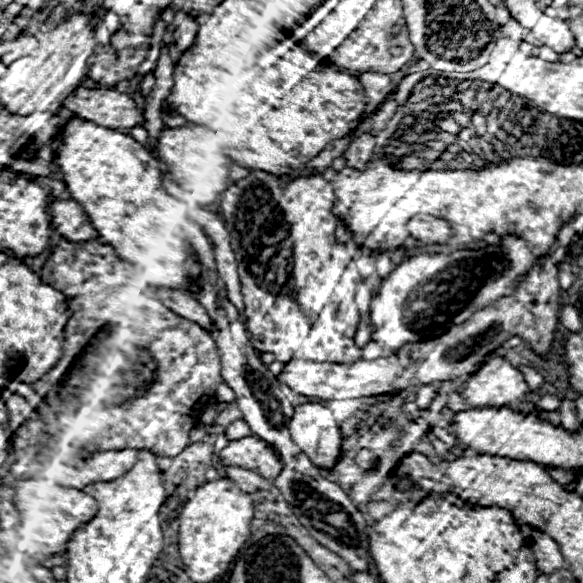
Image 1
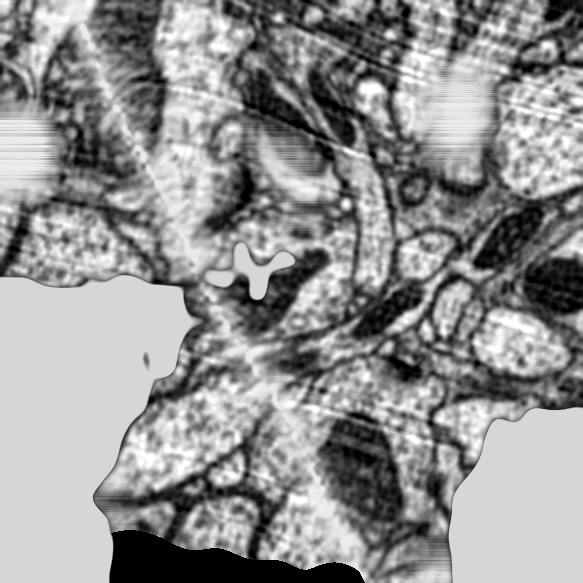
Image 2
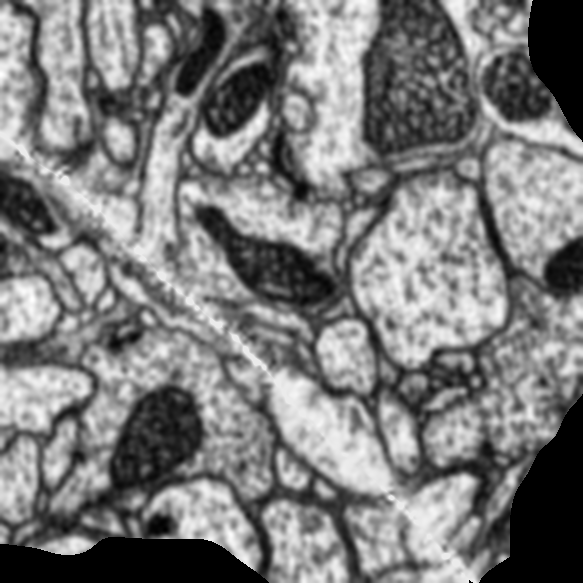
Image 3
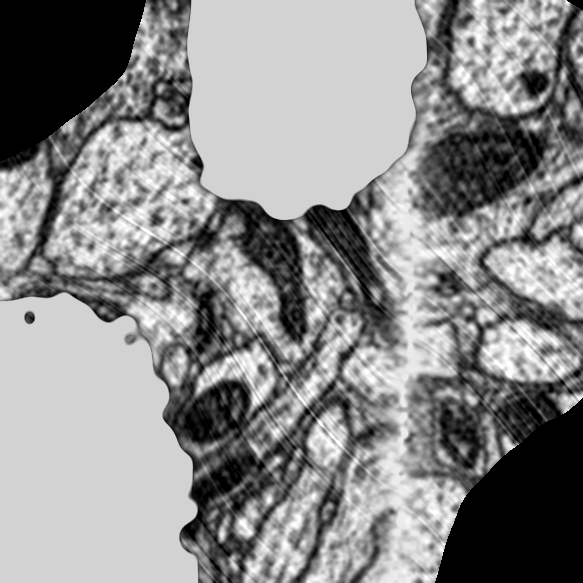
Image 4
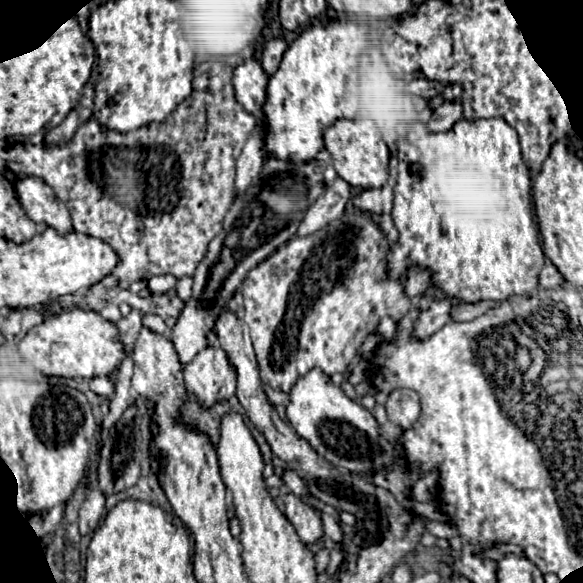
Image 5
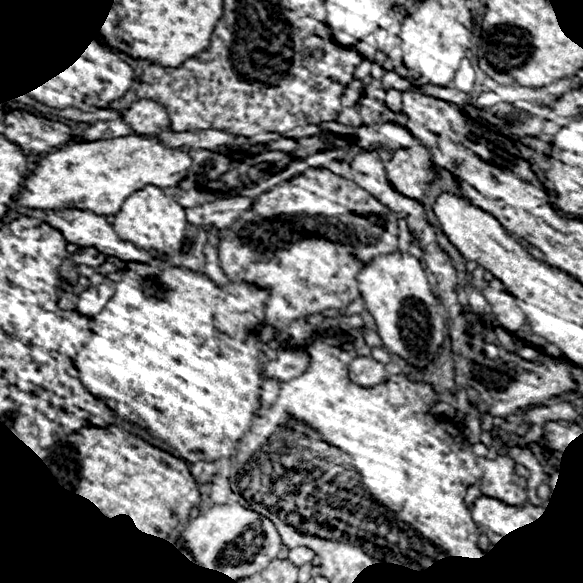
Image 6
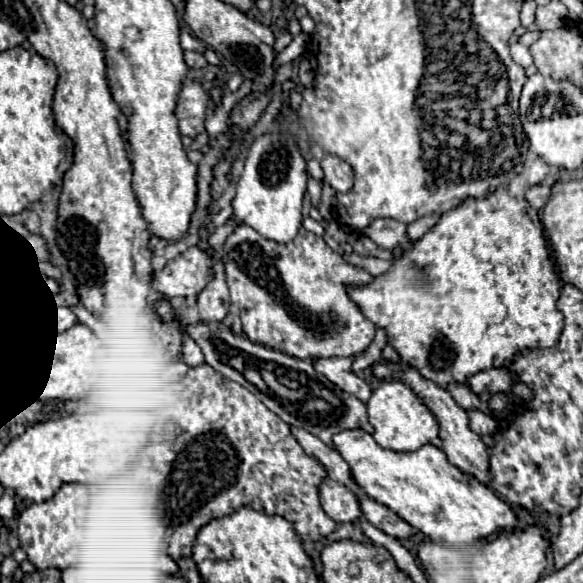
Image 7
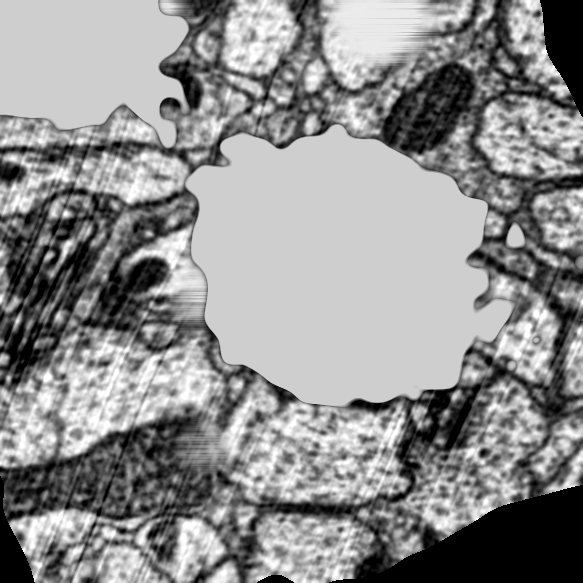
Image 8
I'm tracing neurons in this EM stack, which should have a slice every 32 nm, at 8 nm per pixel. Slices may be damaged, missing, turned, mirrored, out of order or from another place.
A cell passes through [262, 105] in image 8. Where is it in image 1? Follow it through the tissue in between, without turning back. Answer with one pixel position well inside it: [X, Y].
[235, 430]

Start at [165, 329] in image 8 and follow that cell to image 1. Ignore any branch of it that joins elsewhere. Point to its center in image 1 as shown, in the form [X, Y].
[427, 227]

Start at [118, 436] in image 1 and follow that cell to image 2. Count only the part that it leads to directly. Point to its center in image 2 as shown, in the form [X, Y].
[361, 441]

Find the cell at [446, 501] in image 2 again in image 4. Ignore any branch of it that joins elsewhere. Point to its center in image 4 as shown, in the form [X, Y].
[567, 206]

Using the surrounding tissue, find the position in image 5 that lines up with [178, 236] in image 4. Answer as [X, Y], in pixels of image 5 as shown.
[423, 253]

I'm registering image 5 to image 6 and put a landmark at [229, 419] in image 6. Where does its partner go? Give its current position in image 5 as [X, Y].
[497, 283]

